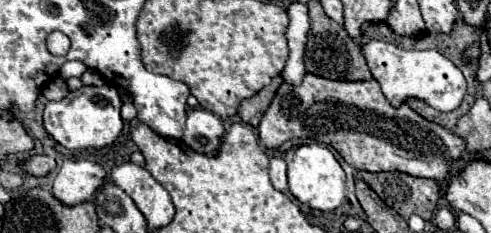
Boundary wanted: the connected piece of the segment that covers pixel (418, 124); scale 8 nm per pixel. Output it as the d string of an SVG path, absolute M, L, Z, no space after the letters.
M312 74L304 76L304 82L300 88L292 88L290 84L282 84L262 116L258 124L258 136L260 146L264 148L278 148L290 138L302 138L312 140L320 144L332 146L344 160L356 170L366 172L404 172L414 178L432 178L436 182L444 180L452 168L452 164L462 156L466 148L466 140L450 132L448 128L434 124L420 114L416 114L408 104L402 104L400 108L392 108L388 100L384 100L384 94L380 92L380 84L376 80L368 82L338 82L338 80L326 80Z

